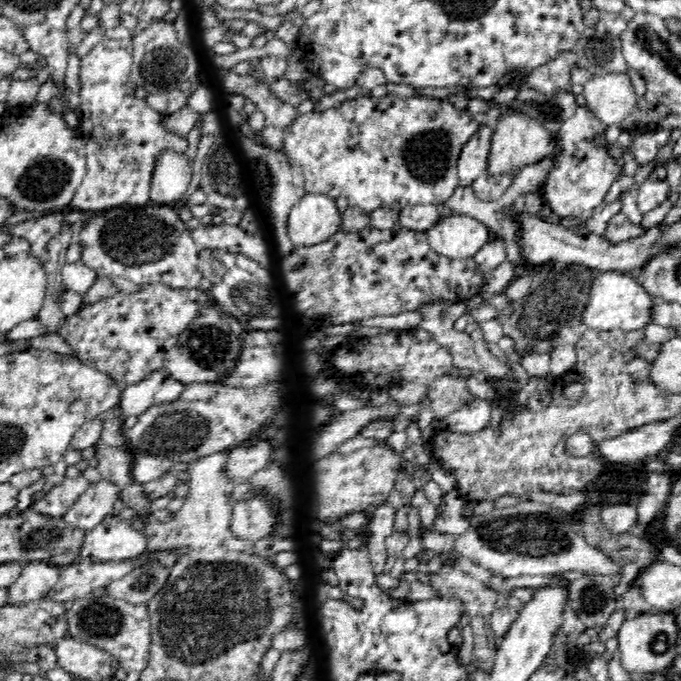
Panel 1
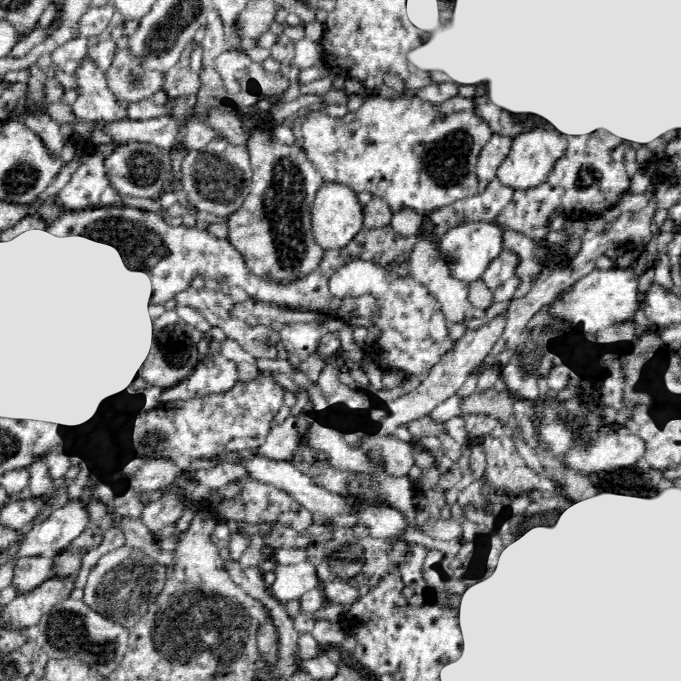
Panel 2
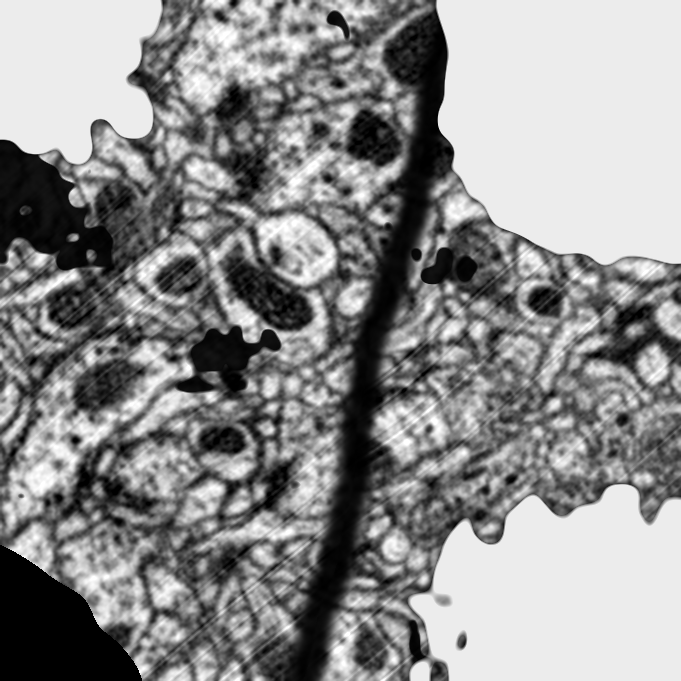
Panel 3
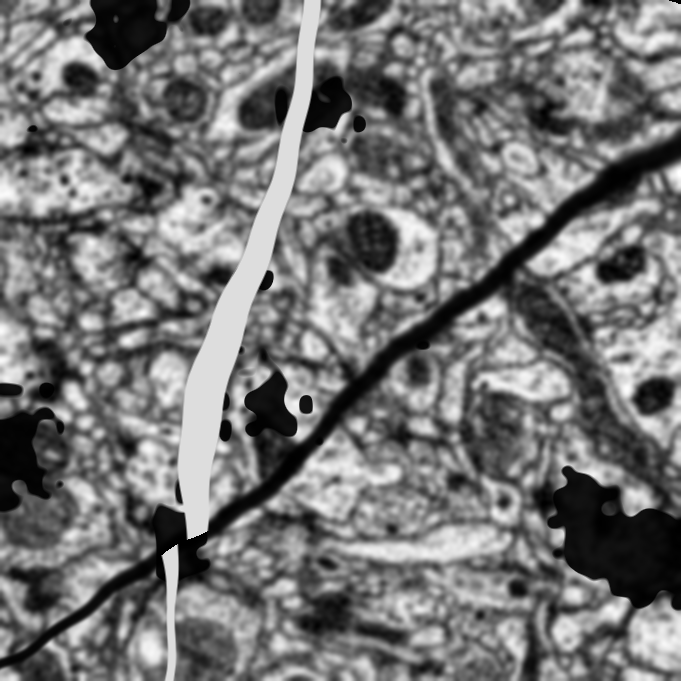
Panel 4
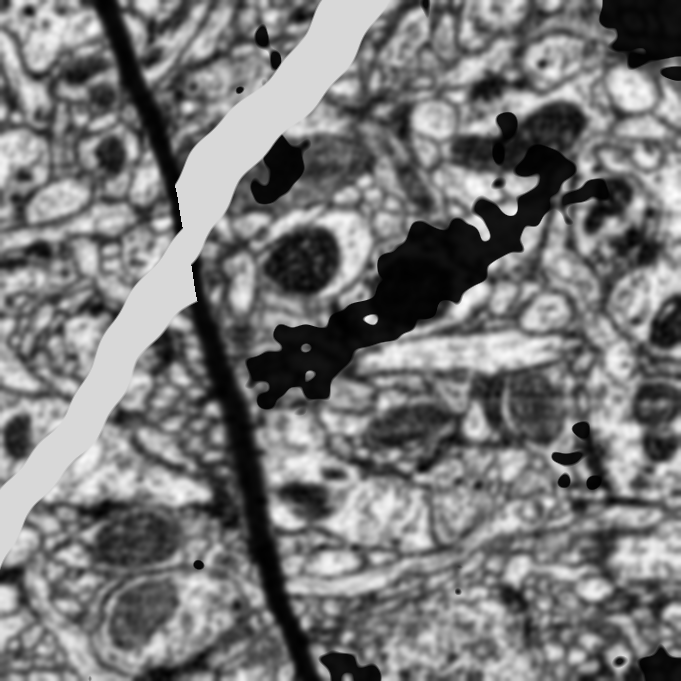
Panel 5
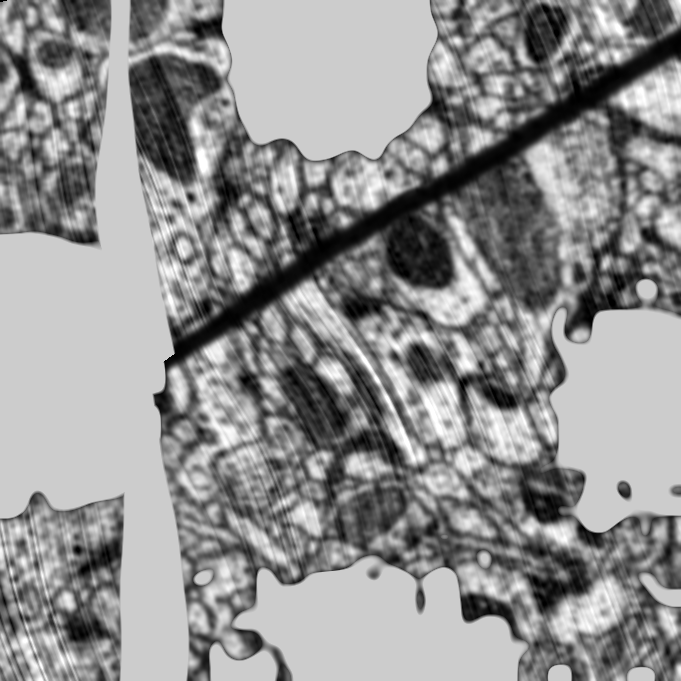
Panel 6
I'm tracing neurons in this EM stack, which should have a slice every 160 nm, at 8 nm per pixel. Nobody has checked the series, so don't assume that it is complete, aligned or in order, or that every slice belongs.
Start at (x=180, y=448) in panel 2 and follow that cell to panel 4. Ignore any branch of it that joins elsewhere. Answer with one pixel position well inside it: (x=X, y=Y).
(x=171, y=371)

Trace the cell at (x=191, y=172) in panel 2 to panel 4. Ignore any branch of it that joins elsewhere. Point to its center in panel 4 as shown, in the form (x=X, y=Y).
(x=330, y=173)

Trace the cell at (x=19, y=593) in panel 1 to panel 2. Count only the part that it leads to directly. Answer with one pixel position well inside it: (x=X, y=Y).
(x=30, y=573)

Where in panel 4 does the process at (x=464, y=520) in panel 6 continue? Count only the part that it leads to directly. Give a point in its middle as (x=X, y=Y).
(x=514, y=350)

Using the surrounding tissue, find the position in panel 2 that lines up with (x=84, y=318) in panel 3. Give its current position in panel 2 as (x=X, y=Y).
(x=131, y=179)

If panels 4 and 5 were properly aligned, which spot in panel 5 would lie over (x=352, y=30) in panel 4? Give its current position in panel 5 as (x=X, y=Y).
(x=186, y=39)

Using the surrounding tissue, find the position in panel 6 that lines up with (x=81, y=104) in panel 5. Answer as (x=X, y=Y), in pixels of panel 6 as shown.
(x=533, y=37)

